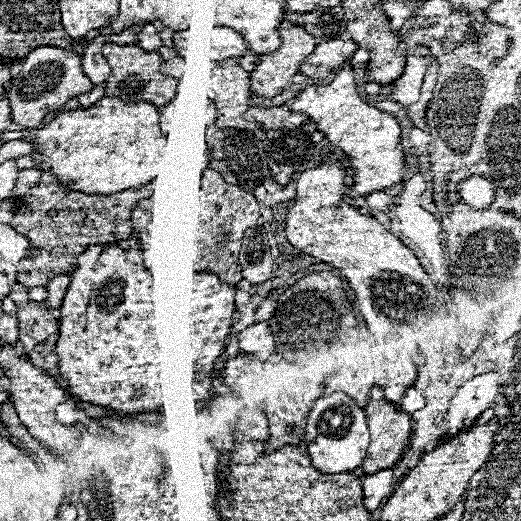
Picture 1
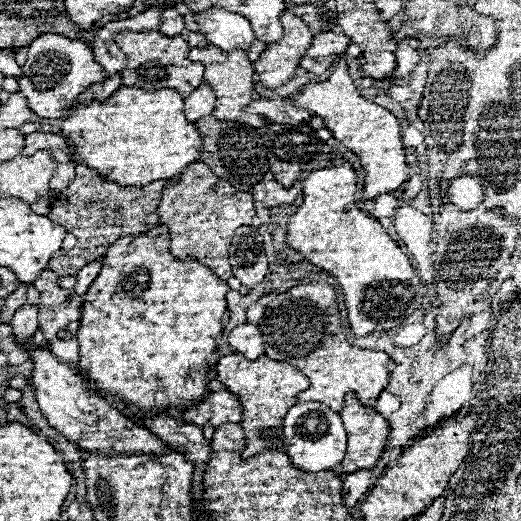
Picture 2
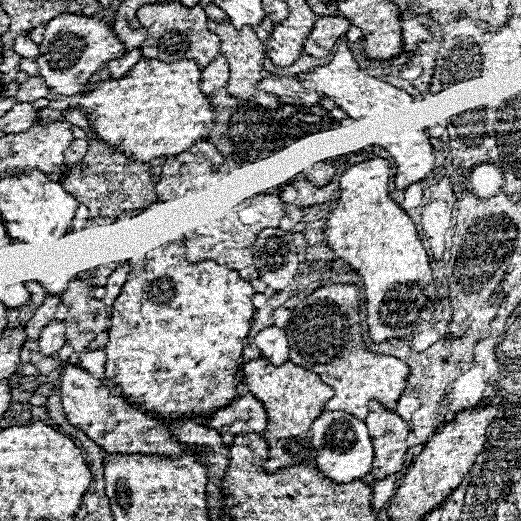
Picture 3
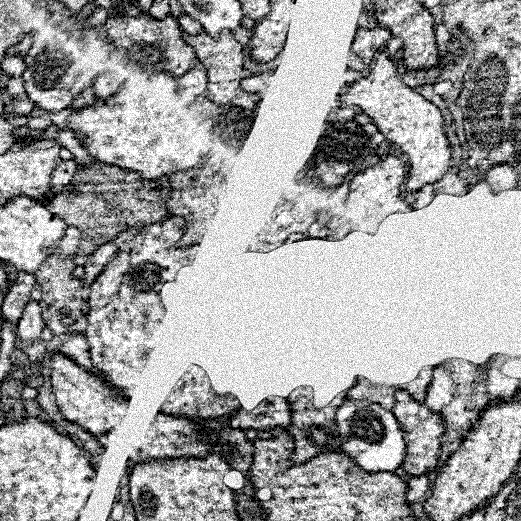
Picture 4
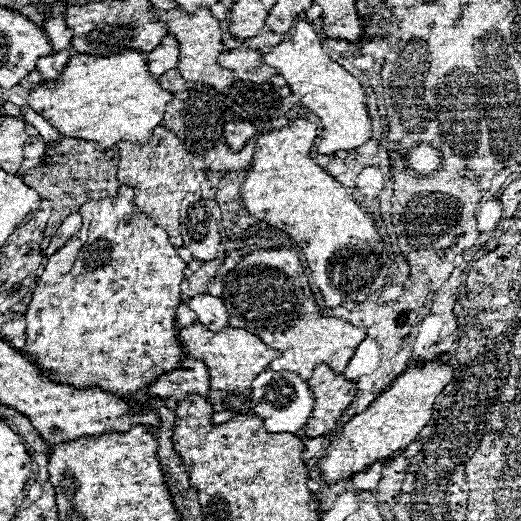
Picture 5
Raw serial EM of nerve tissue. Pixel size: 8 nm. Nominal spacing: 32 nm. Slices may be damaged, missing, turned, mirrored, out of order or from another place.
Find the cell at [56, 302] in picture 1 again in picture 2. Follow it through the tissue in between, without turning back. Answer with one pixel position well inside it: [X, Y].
[88, 275]

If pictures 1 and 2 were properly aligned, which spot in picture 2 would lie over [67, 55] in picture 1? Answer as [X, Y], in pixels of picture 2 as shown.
[72, 43]

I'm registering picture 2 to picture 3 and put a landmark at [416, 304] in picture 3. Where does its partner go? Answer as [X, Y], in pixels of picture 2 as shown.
[403, 299]

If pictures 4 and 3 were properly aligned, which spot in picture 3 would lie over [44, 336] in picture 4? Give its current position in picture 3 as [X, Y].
[62, 353]

